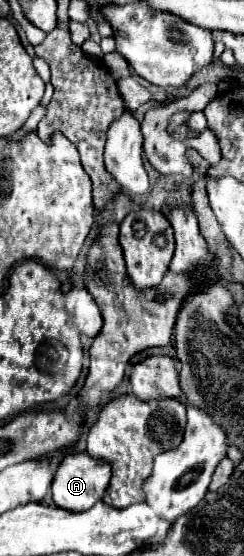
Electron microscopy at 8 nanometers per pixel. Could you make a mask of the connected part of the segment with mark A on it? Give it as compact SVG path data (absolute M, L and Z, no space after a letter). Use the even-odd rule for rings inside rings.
M73 453L67 455L53 477L53 485L51 485L51 499L55 503L55 507L59 509L67 509L73 513L81 513L89 507L93 507L93 503L101 501L105 491L107 491L107 483L111 479L111 467L105 461L93 459L87 453Z

